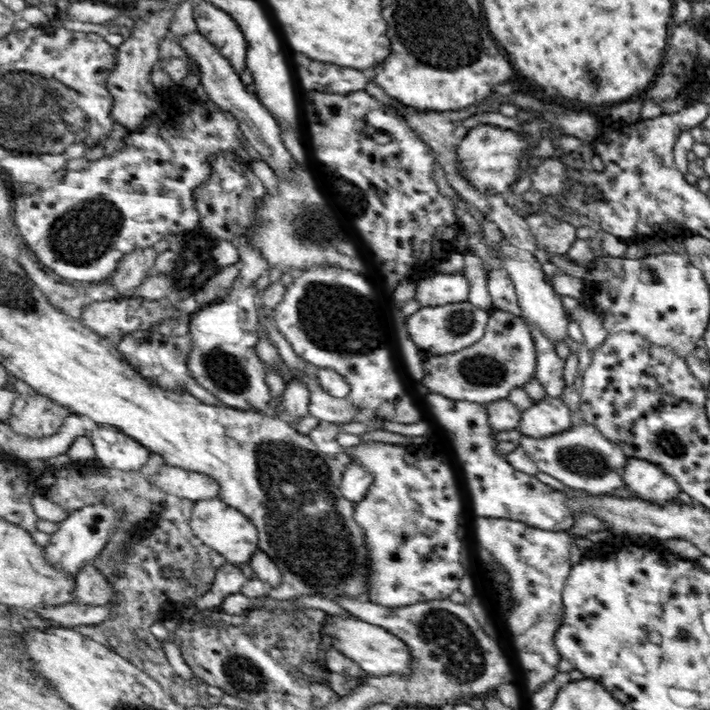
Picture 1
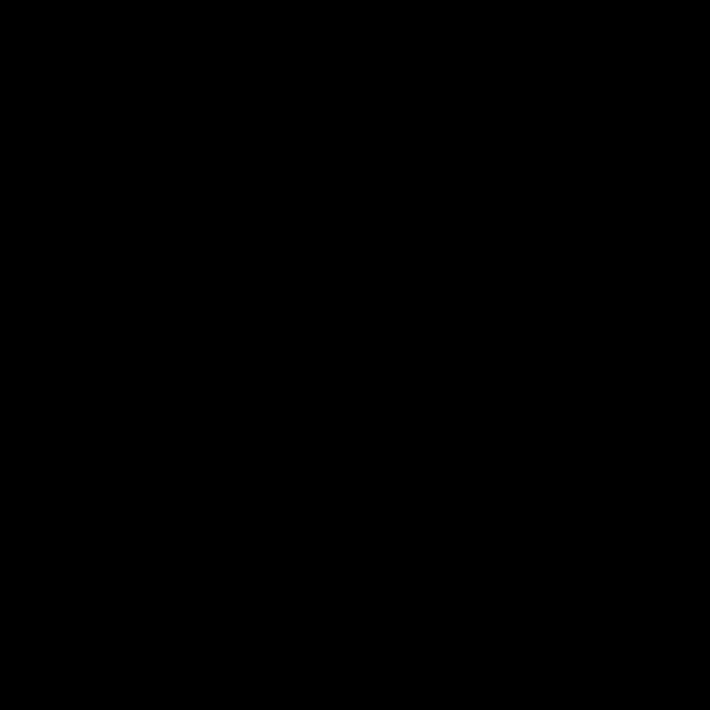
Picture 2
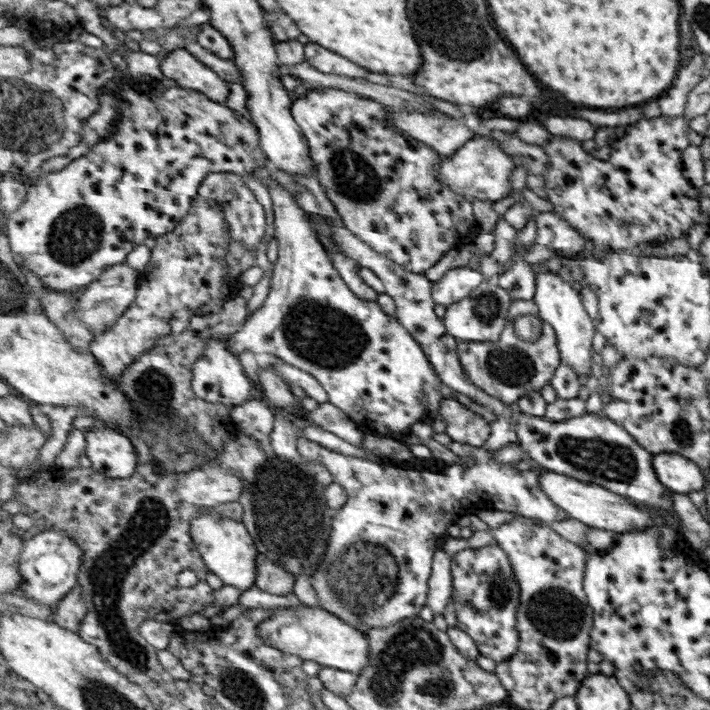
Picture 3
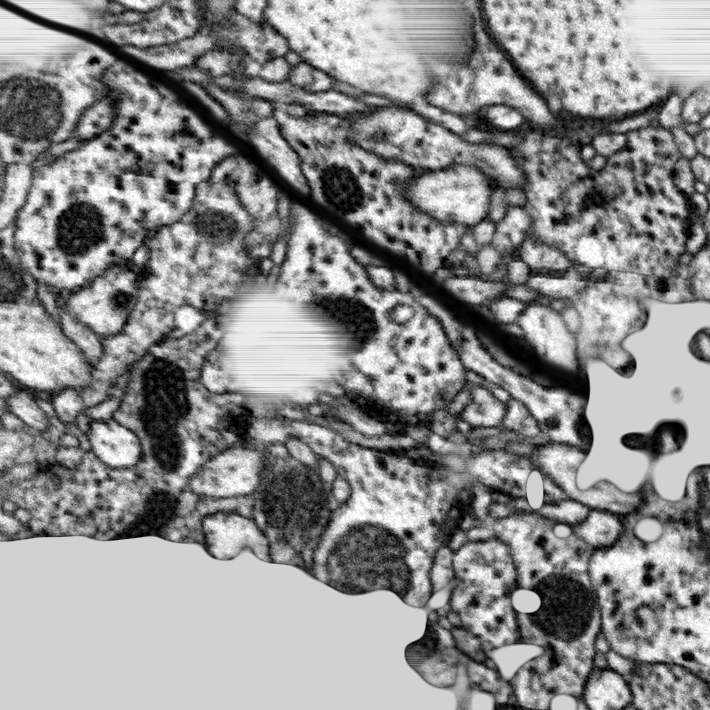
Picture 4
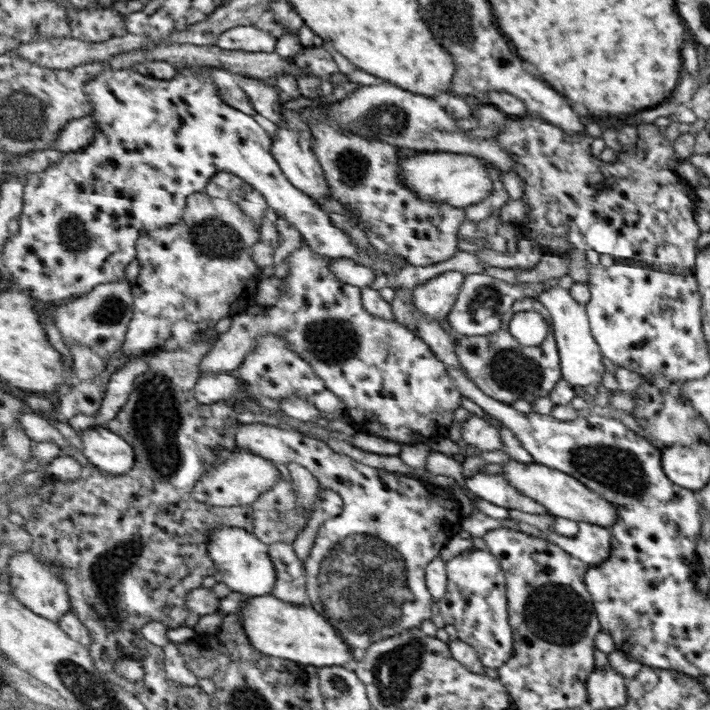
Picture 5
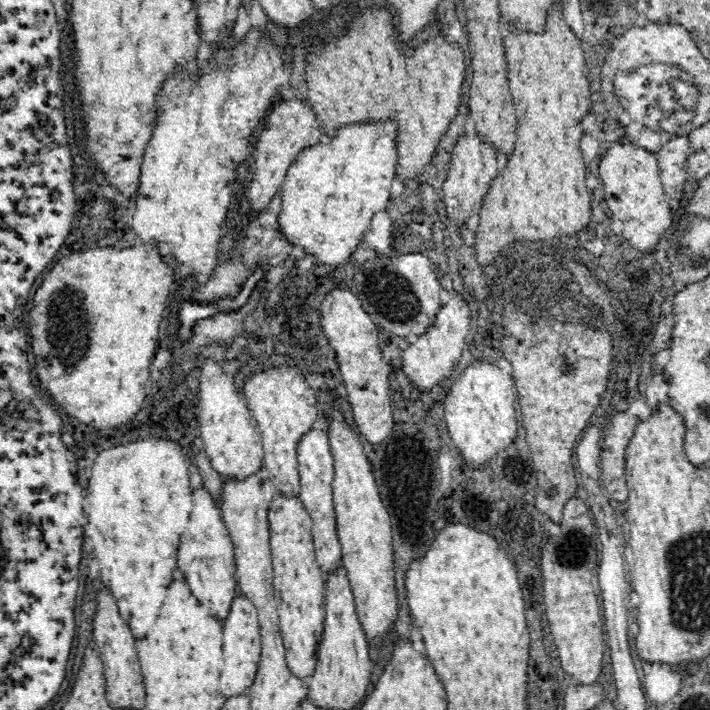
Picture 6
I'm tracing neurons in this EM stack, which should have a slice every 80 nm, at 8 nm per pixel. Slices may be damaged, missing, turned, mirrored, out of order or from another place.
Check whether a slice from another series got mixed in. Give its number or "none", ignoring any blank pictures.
6

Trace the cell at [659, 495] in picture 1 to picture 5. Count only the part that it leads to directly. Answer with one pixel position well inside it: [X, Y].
[690, 466]

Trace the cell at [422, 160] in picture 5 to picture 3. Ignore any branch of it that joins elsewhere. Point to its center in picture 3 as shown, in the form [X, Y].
[481, 170]

